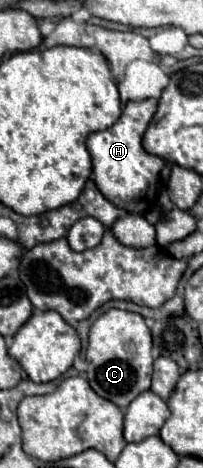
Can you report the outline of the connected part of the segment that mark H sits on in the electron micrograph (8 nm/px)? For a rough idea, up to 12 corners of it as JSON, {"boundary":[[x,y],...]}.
{"boundary":[[156,99],[88,135],[94,183],[132,215],[156,203],[164,159],[142,147]]}

